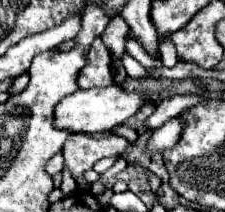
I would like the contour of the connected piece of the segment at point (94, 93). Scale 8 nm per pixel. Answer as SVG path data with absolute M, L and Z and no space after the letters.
M117 84L107 88L89 88L89 90L77 90L71 96L65 96L53 110L53 126L57 130L67 132L83 132L83 134L95 134L95 132L109 132L113 126L123 124L127 118L135 116L139 108L145 104L145 98L137 92L125 92Z

